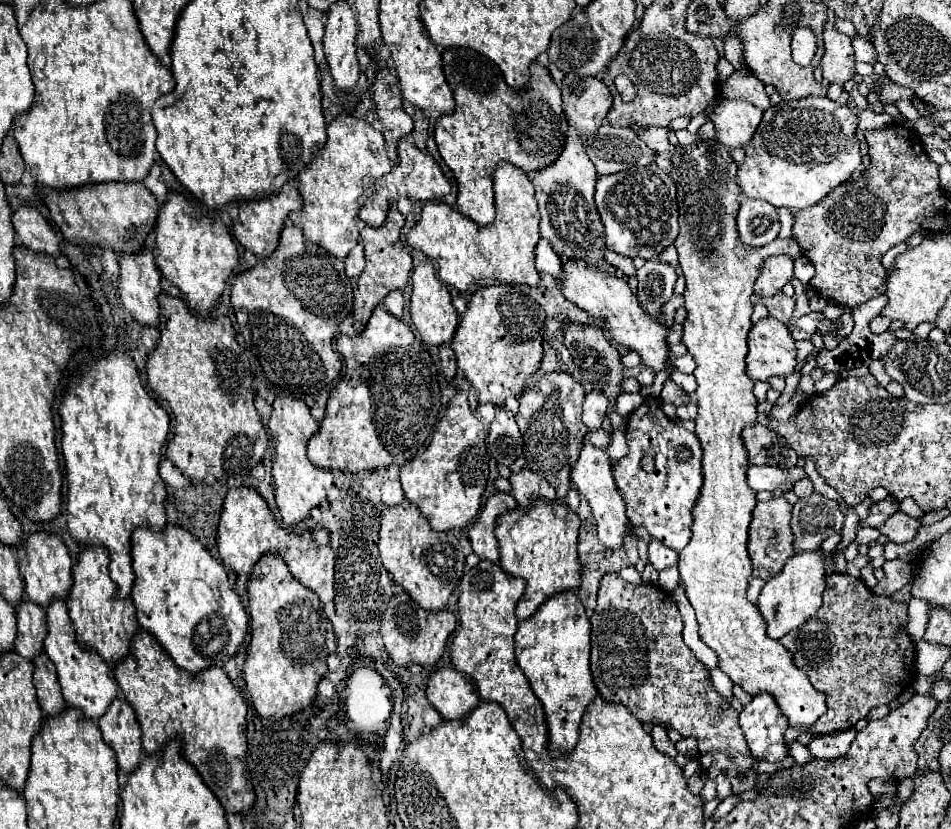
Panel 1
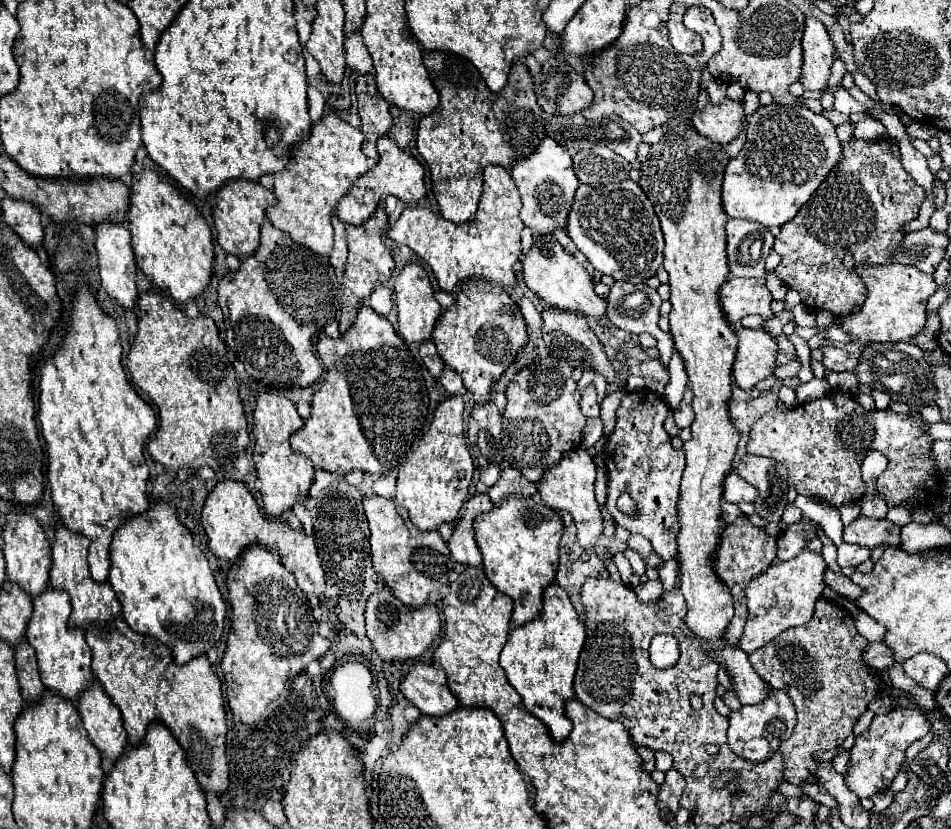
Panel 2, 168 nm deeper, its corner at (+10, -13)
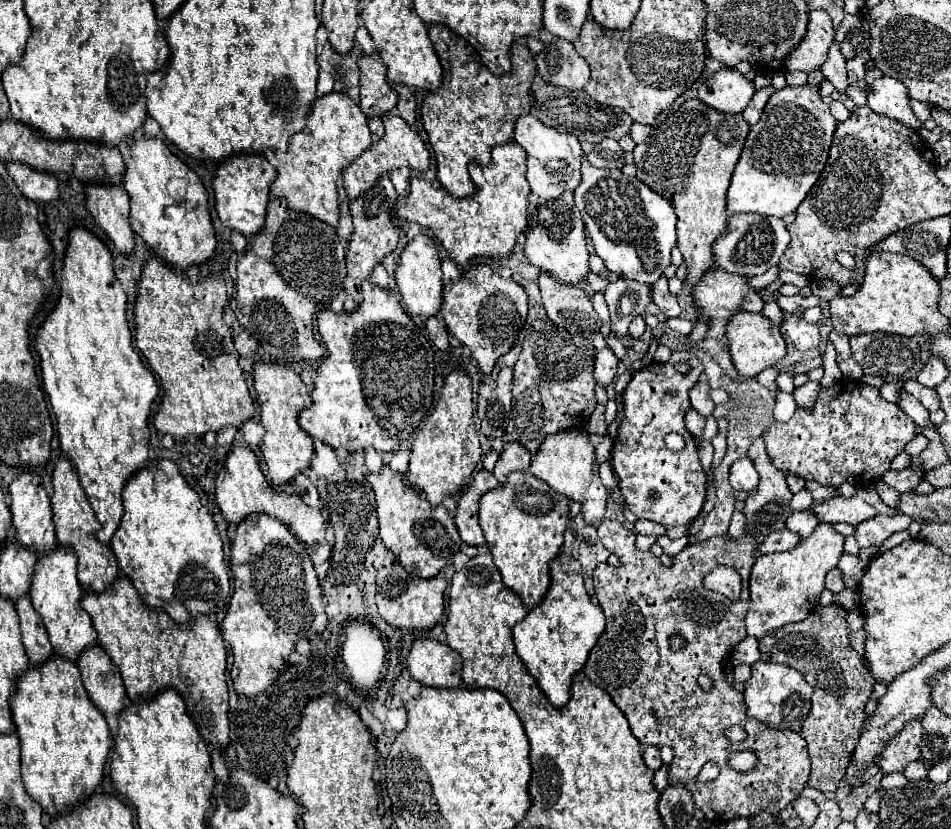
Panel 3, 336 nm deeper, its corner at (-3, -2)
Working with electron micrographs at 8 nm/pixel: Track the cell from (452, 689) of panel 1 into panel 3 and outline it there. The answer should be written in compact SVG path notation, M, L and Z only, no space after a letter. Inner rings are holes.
M416 639L408 653L410 675L428 687L460 687L460 655L436 639Z

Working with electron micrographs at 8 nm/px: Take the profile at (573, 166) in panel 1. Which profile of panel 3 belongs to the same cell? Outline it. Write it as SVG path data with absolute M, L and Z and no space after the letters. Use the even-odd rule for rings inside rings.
M520 115L514 127L514 139L526 151L526 181L532 193L540 199L558 199L566 189L576 189L580 183L580 141L574 135L560 133L542 125L534 115Z

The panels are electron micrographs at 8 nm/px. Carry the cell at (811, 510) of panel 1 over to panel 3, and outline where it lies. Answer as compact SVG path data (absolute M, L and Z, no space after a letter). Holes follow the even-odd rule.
M788 529L770 533L762 543L758 543L756 553L774 553L774 551L790 551L800 541L800 537Z

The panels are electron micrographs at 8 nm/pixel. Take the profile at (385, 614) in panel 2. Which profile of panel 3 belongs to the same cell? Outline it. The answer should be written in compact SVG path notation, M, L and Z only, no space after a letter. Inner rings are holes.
M392 563L380 569L376 577L376 587L378 587L376 591L378 611L392 627L398 627L402 631L432 629L444 615L444 589L446 589L444 573L438 573L434 579L420 579L410 577L400 563Z

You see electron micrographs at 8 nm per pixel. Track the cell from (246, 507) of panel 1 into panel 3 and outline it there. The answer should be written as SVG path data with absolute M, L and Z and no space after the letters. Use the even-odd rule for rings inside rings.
M234 445L232 451L228 453L224 465L224 477L222 481L216 483L216 503L224 513L224 517L234 525L238 525L248 513L268 513L272 517L278 517L308 547L308 555L314 565L322 565L330 557L330 545L324 537L326 523L320 515L320 509L306 505L300 495L278 491L276 487L272 487L266 481L264 473L260 471L258 459L250 447Z

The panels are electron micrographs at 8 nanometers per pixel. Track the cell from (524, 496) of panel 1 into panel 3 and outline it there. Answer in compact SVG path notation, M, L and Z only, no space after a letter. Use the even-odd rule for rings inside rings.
M504 443L504 449L494 465L494 477L498 483L506 483L506 475L512 471L528 471L530 467L530 451L520 443Z

